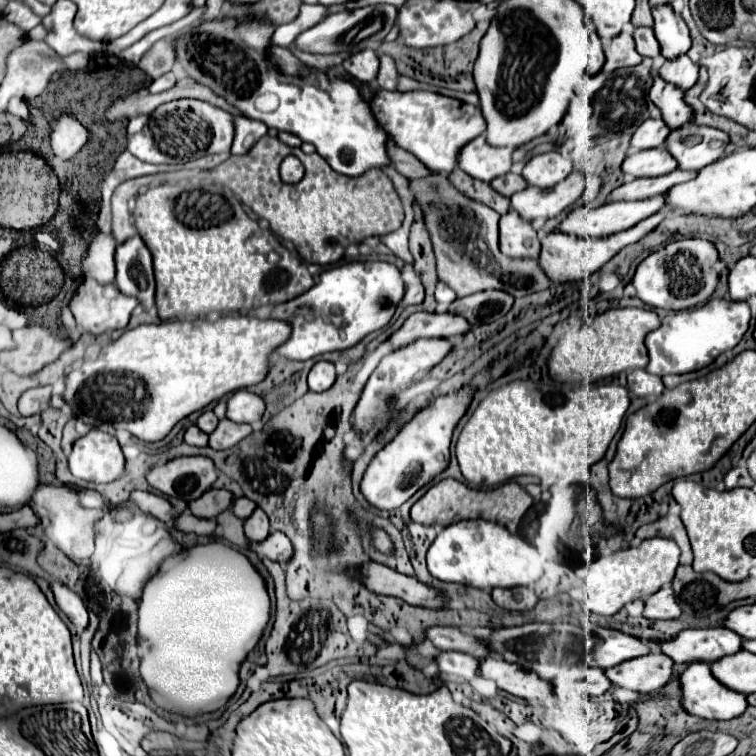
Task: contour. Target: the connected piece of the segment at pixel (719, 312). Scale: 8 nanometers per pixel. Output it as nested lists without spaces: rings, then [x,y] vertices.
[[[711,299],[697,309],[685,309],[663,319],[661,327],[645,337],[645,347],[649,353],[649,365],[645,367],[651,375],[669,373],[691,373],[713,363],[721,353],[733,349],[749,327],[749,305],[747,301],[725,301]]]

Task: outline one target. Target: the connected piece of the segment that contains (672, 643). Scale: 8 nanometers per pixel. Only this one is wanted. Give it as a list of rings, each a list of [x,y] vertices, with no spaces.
[[[723,627],[711,629],[683,629],[667,641],[657,641],[659,649],[673,659],[675,665],[681,663],[713,663],[729,653],[741,649],[741,637]]]

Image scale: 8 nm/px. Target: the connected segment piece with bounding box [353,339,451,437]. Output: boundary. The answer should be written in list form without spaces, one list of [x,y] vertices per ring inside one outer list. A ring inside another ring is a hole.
[[[419,339],[417,343],[411,343],[399,351],[393,351],[385,355],[377,369],[371,373],[359,403],[353,409],[353,429],[359,437],[375,431],[375,435],[381,435],[395,419],[399,419],[399,409],[397,409],[397,399],[399,395],[421,375],[431,371],[451,349],[451,343],[447,339]]]

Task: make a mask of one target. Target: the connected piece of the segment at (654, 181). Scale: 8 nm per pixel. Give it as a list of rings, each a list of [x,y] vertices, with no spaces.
[[[675,169],[663,177],[641,177],[641,179],[629,179],[621,187],[617,187],[611,193],[611,201],[639,201],[649,199],[655,195],[661,195],[675,187],[675,183],[685,183],[687,179],[695,179],[697,171],[683,171]]]

